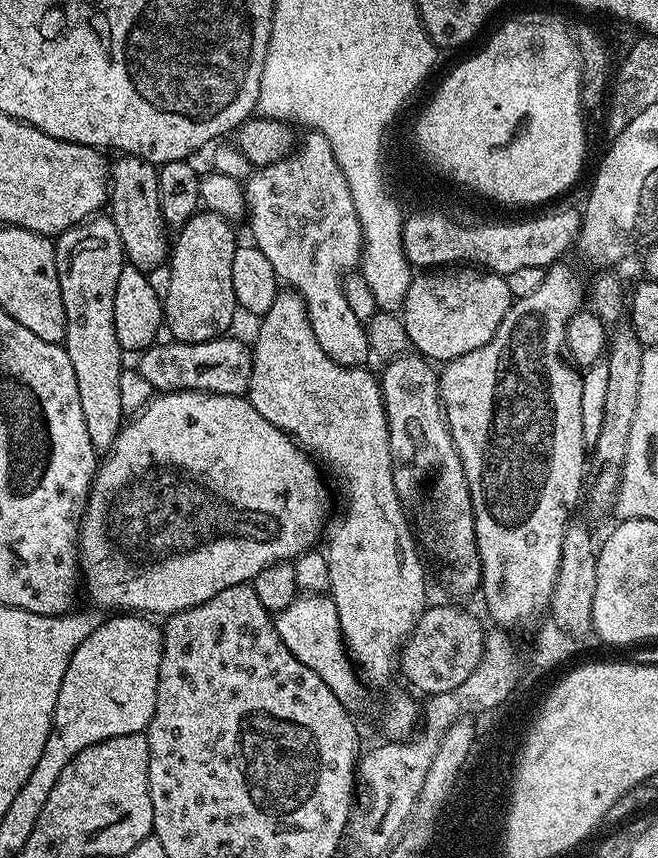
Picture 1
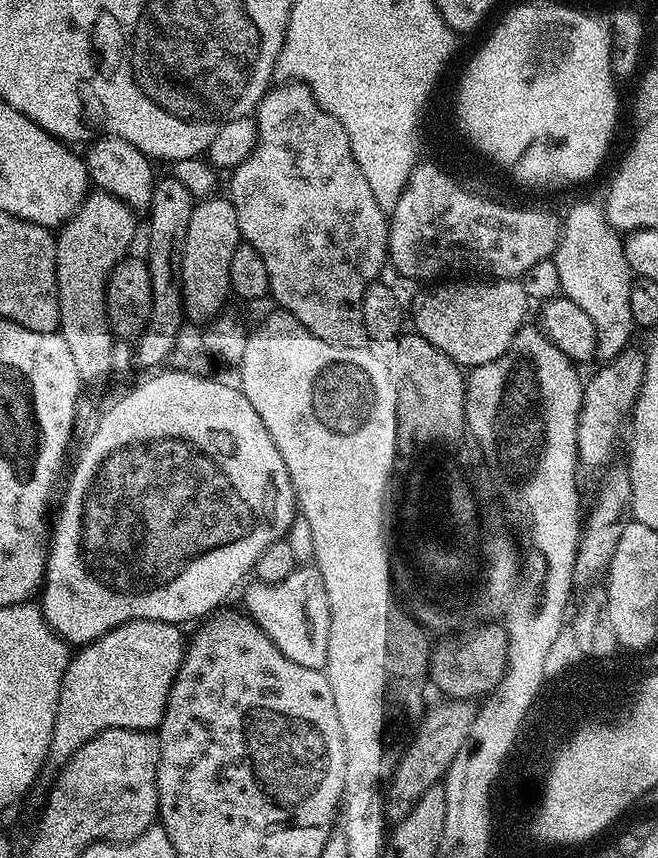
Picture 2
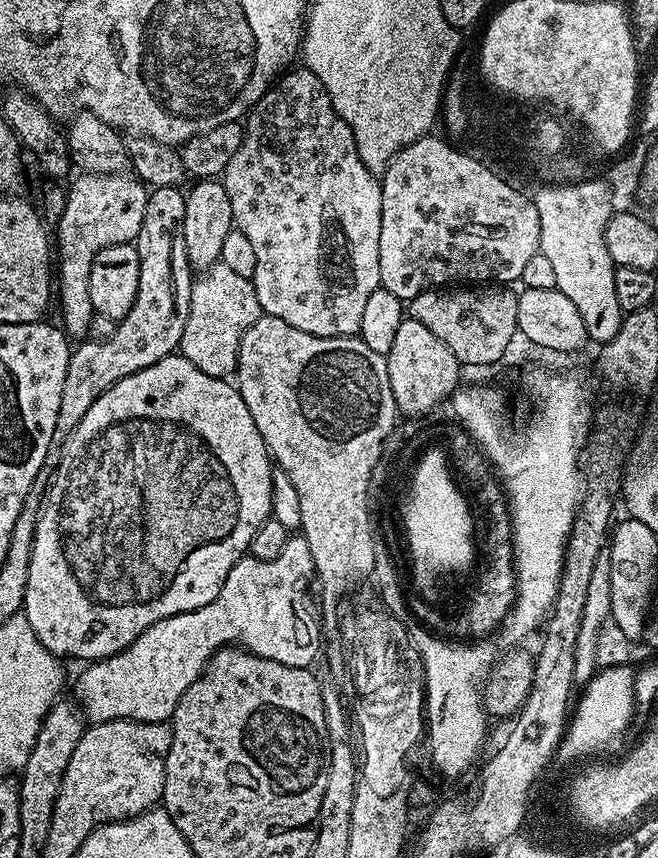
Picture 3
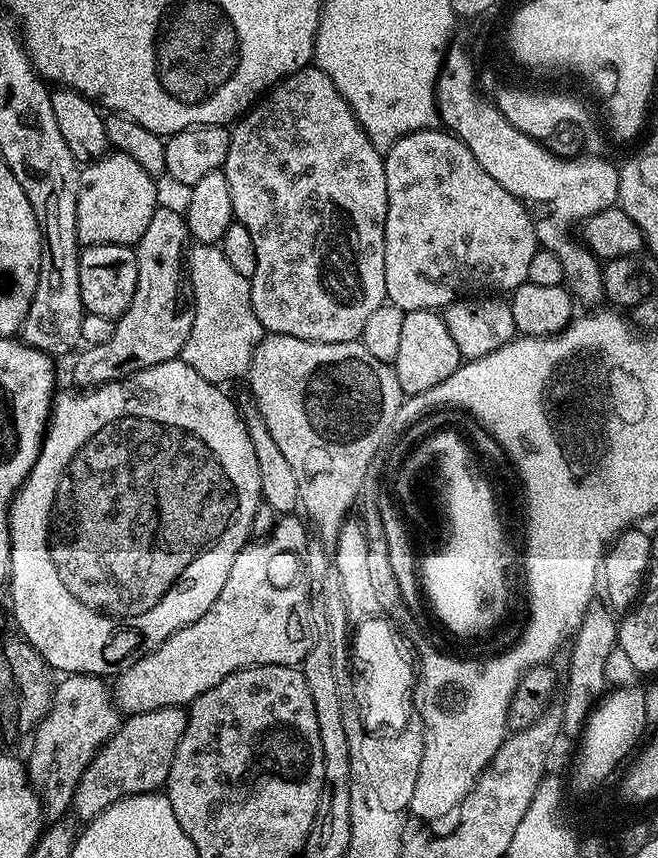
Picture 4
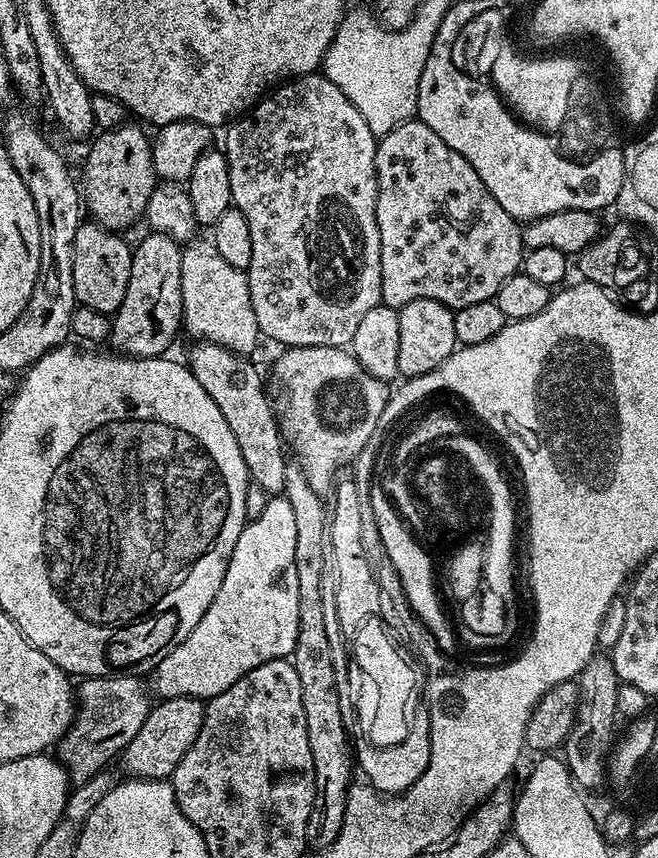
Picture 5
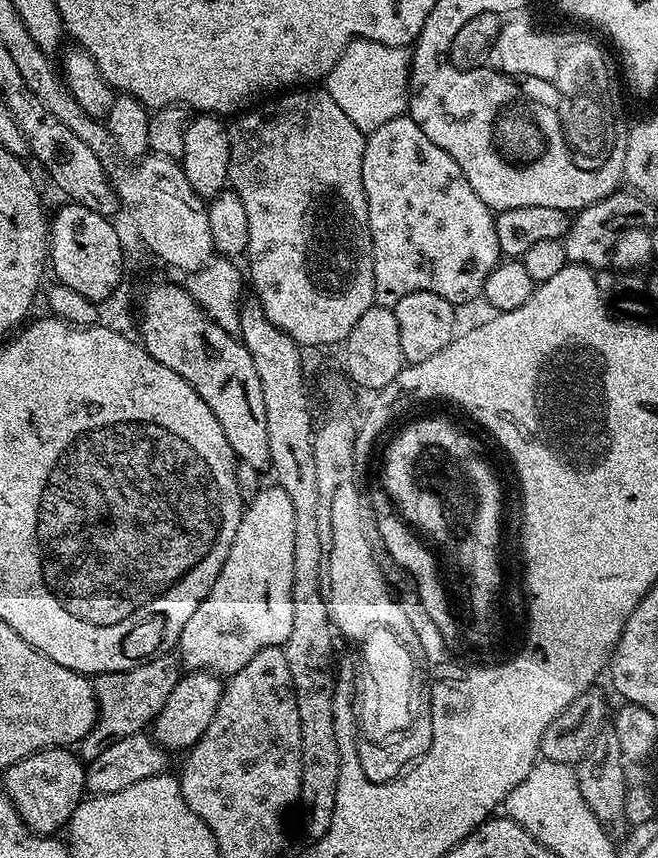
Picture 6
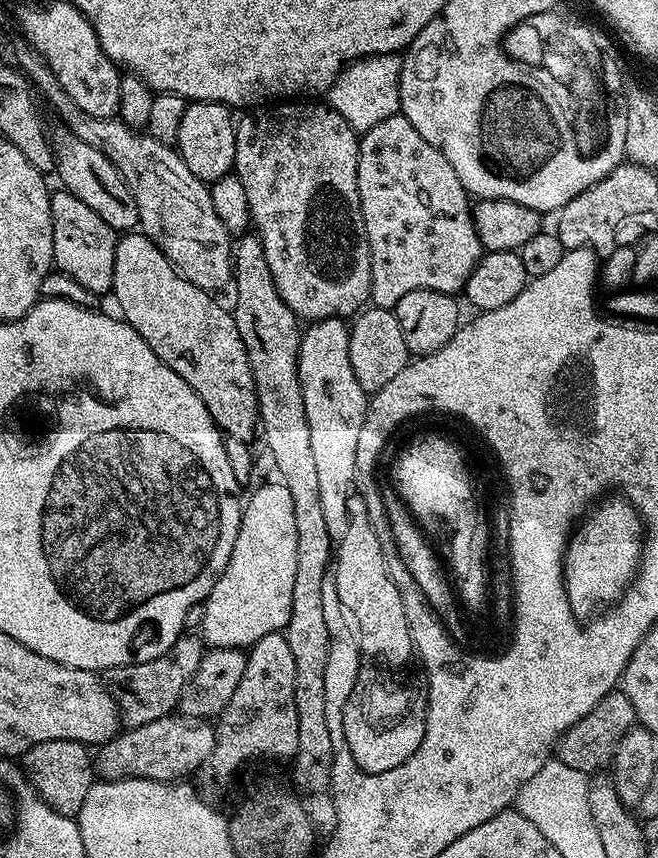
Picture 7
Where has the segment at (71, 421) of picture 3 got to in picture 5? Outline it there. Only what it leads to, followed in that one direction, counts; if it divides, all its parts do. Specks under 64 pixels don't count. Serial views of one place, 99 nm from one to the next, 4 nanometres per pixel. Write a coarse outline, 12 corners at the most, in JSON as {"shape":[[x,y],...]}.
{"shape":[[135,241],[117,353],[164,356],[181,335],[182,244]]}

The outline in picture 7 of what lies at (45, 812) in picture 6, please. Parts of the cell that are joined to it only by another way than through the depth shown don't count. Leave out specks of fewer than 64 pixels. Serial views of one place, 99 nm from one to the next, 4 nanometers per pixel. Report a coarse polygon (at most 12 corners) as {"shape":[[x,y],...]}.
{"shape":[[51,740],[22,764],[40,797],[75,817],[94,783],[93,753]]}

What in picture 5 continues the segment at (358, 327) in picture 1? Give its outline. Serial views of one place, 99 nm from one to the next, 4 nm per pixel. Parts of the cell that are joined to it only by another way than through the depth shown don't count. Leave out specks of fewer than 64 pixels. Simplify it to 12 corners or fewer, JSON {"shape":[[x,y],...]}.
{"shape":[[323,74],[227,125],[261,337],[381,303],[378,137]]}

